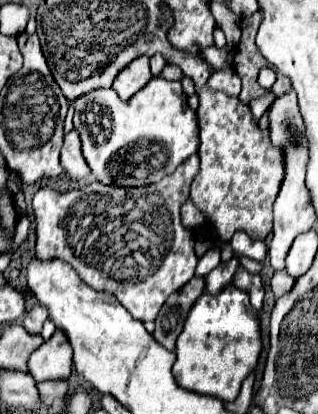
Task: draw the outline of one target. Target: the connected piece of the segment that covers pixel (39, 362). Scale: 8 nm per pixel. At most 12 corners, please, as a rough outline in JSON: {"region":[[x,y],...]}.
{"region":[[55,331],[27,361],[35,383],[69,379],[69,341]]}

